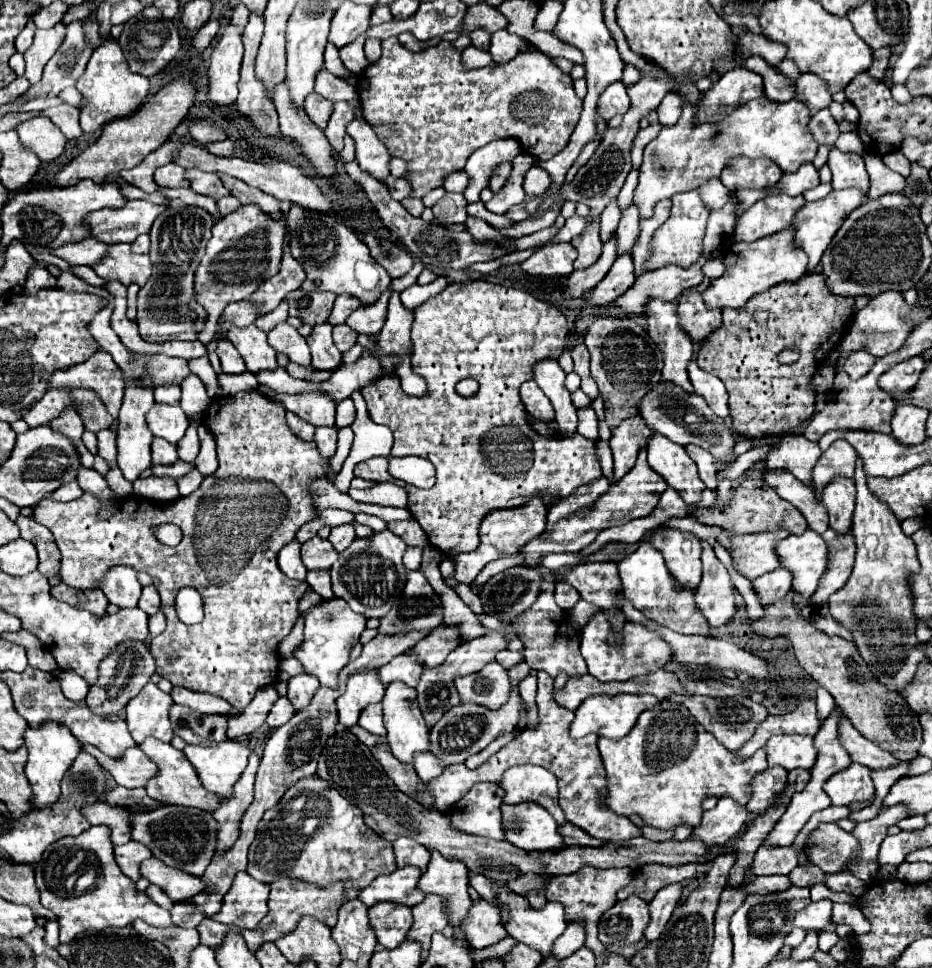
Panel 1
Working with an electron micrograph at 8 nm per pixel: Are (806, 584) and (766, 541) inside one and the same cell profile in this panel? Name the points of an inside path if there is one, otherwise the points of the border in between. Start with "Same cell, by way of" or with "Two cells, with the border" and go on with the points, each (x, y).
Two cells, with the border (783, 567), (782, 559), (780, 558), (779, 551), (776, 550), (776, 546), (779, 545), (779, 541), (784, 541), (784, 538), (789, 538), (791, 535)

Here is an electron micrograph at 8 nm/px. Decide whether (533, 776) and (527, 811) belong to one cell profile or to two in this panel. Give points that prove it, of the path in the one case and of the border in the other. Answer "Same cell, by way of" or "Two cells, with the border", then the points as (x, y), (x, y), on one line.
Two cells, with the border (503, 803), (516, 805), (522, 802), (536, 802), (536, 804), (547, 808), (559, 825)

